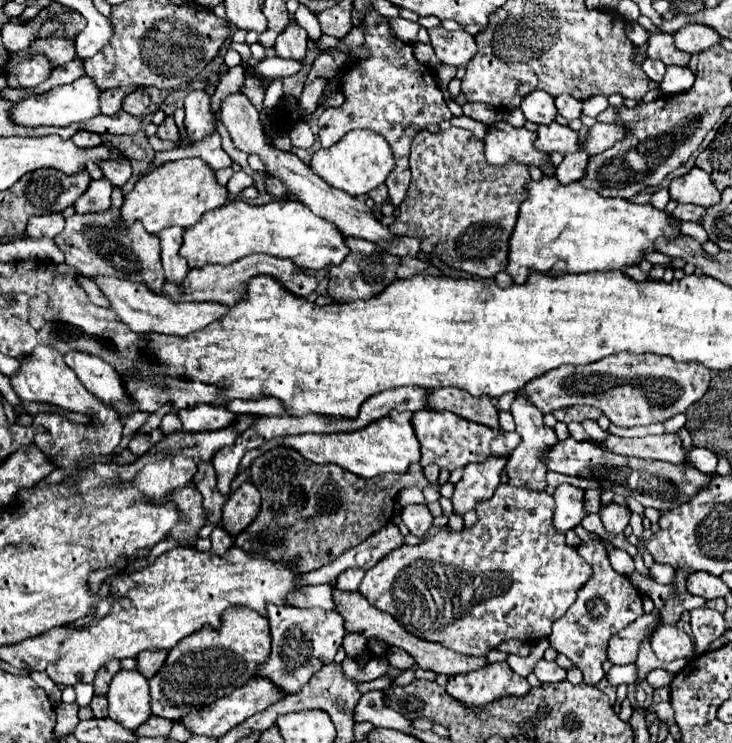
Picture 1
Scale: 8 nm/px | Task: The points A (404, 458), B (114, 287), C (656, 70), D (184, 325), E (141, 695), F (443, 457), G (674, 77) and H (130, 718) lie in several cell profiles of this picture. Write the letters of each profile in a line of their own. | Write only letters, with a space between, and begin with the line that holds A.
A
B D
C
E H
F
G

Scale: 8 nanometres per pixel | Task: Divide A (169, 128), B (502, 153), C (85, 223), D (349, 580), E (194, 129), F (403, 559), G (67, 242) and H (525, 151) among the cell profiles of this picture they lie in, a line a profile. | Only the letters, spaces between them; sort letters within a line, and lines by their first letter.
A
B H
C G
D
E
F

